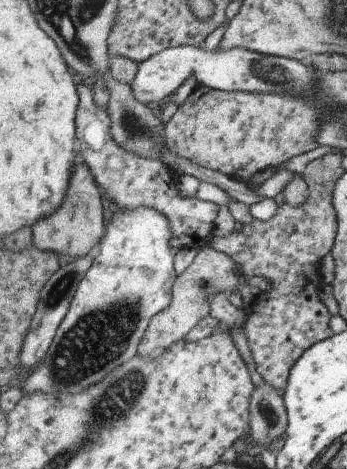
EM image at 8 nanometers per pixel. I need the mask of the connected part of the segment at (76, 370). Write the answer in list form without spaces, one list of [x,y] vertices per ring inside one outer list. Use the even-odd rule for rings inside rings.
[[[156,208],[118,209],[113,217],[98,244],[98,249],[94,252],[94,264],[79,284],[68,314],[61,322],[48,354],[30,372],[22,386],[24,396],[42,392],[54,394],[56,398],[64,398],[66,394],[80,394],[86,388],[102,382],[108,374],[128,364],[130,358],[136,358],[138,346],[142,338],[145,338],[150,322],[164,312],[174,300],[176,251],[172,246],[174,232],[170,220]]]

